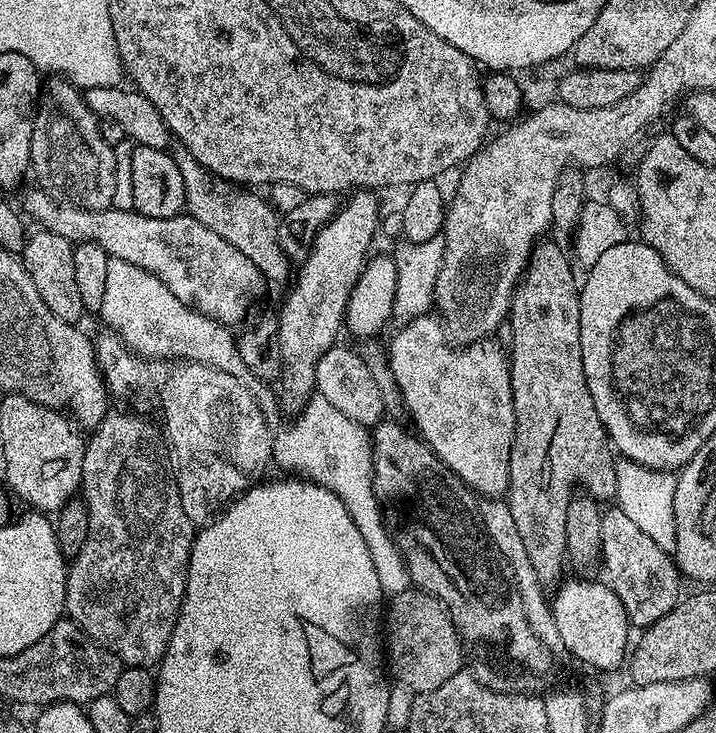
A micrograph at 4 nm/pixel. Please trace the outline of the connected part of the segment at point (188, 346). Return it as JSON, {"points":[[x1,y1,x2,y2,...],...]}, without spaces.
{"points":[[125,260,115,261,114,266,106,270,106,295,98,316,124,339,126,347,133,348,137,352,135,353,137,357,159,358,165,354,165,350,169,350,178,352,186,359,189,356,196,356,200,364,219,366,219,368,228,364,228,372,240,372,240,362,230,362,230,358,237,355,238,344,234,338,232,341,232,336,226,329,219,328,213,317,197,312,195,307,189,306,174,294,170,294,168,287,157,276,150,274,144,268,127,264]]}

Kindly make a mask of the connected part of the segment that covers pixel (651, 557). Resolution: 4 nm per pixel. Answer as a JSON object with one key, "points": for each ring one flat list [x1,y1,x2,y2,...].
{"points":[[612,506,609,512,607,509,601,515,600,521,603,579,621,599,631,627,636,630,648,628,658,622,658,618,670,614,670,610,681,599,682,573,676,567,675,559,666,550,662,550,650,535,644,534,634,522,630,522,619,506]]}

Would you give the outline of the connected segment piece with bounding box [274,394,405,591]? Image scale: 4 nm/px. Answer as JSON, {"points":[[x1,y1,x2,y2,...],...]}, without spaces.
{"points":[[319,394,310,396,303,408,300,420,277,435,275,463,280,463,288,471,285,473,299,474,313,484,330,489,346,506,354,526,358,526,358,534,362,536,362,542,366,542,370,558,374,558,374,571,378,573,381,590,390,586,392,589,403,588,403,565,379,526,376,504,373,504,372,489,369,488,368,439,365,436,368,428,354,422,354,418,346,418,338,406,330,406,330,402]]}

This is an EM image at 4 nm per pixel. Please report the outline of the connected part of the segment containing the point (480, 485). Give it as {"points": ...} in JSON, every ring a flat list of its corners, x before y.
{"points":[[435,315,419,316,399,329,401,332,392,340,388,360,396,384,404,394,404,402,416,419,419,435,428,434,448,463,452,464,476,484,473,491,486,496,500,497,508,491,508,471,510,470,510,450,516,436,516,419,512,401,512,370,509,357,496,344,476,342,469,352,455,352,451,348,446,329]]}

